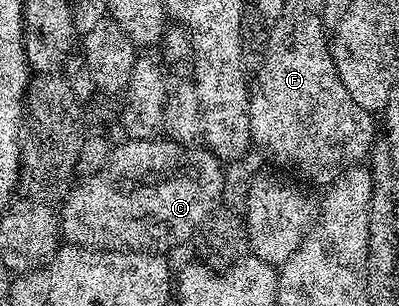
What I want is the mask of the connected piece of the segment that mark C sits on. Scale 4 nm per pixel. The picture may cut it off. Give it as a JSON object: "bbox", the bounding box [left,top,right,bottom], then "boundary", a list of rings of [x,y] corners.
{"bbox":[59,137,224,253],"boundary":[[[167,137],[155,139],[128,139],[111,148],[109,159],[102,169],[88,178],[81,178],[73,186],[72,190],[64,196],[62,206],[59,208],[60,233],[61,236],[73,247],[93,247],[99,251],[147,251],[149,253],[168,253],[171,247],[180,247],[184,242],[195,236],[196,230],[206,221],[206,217],[221,206],[222,181],[224,180],[224,167],[219,159],[211,151],[200,145],[187,147],[176,143]]]}

